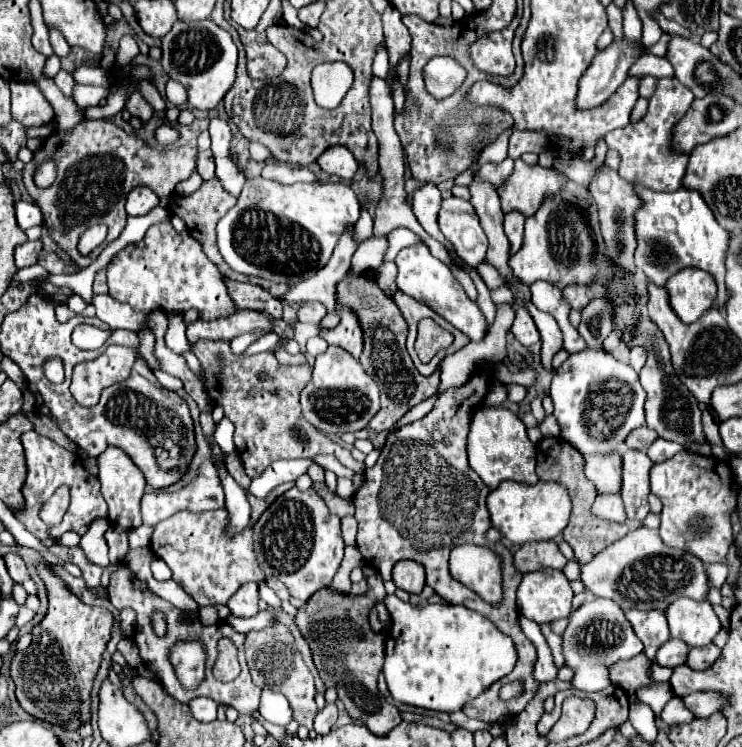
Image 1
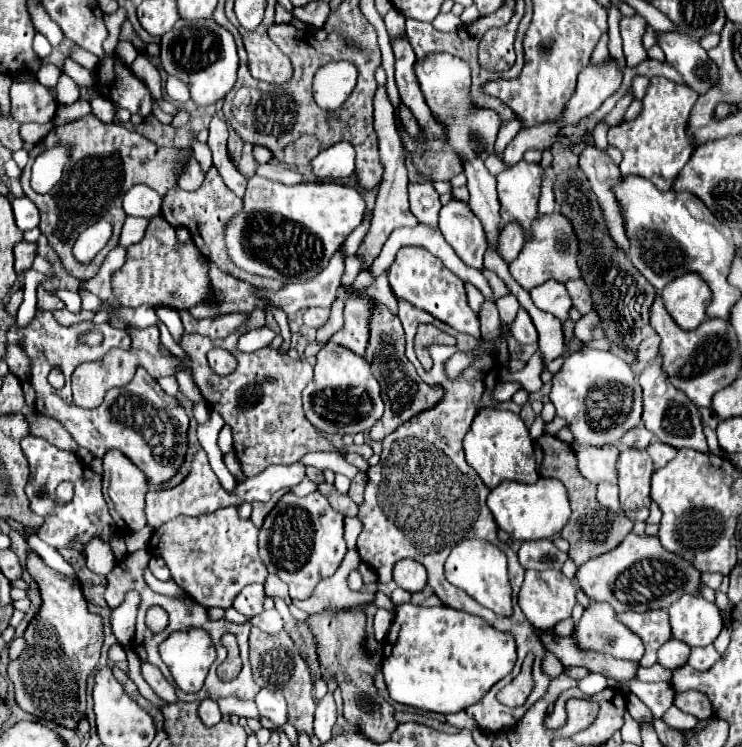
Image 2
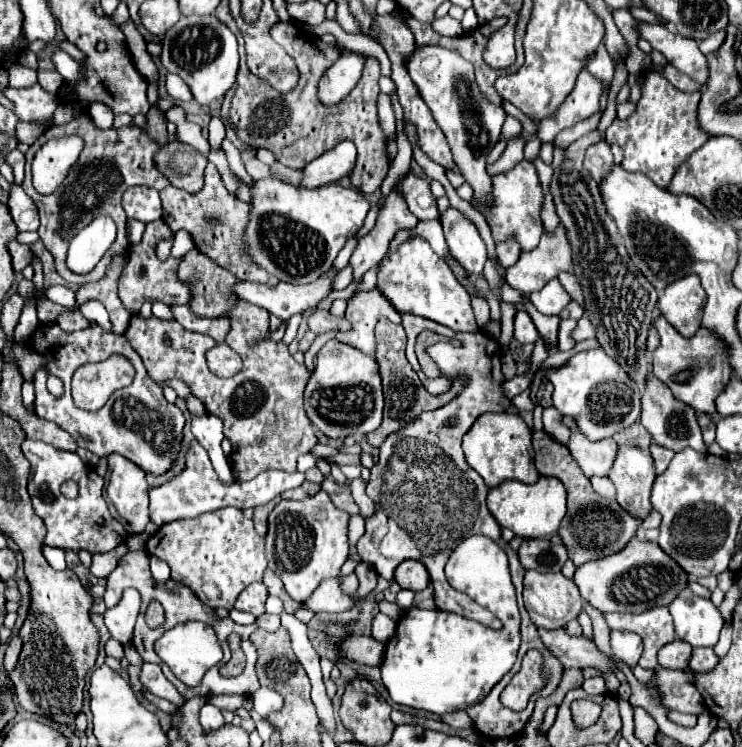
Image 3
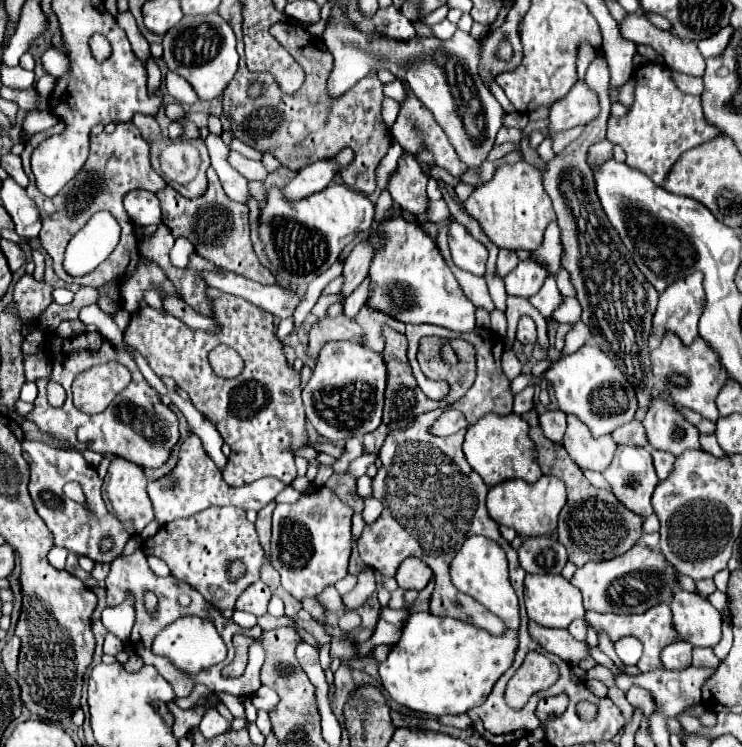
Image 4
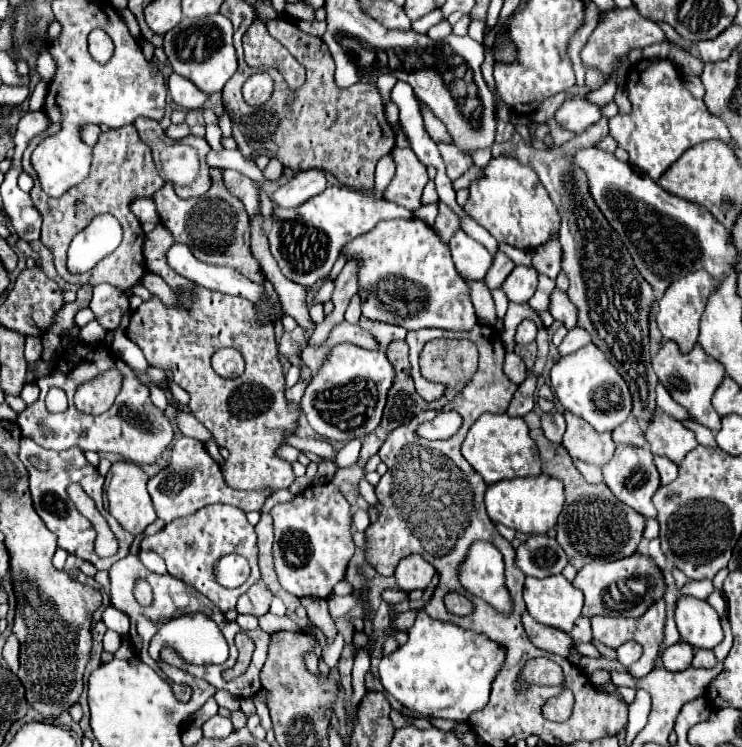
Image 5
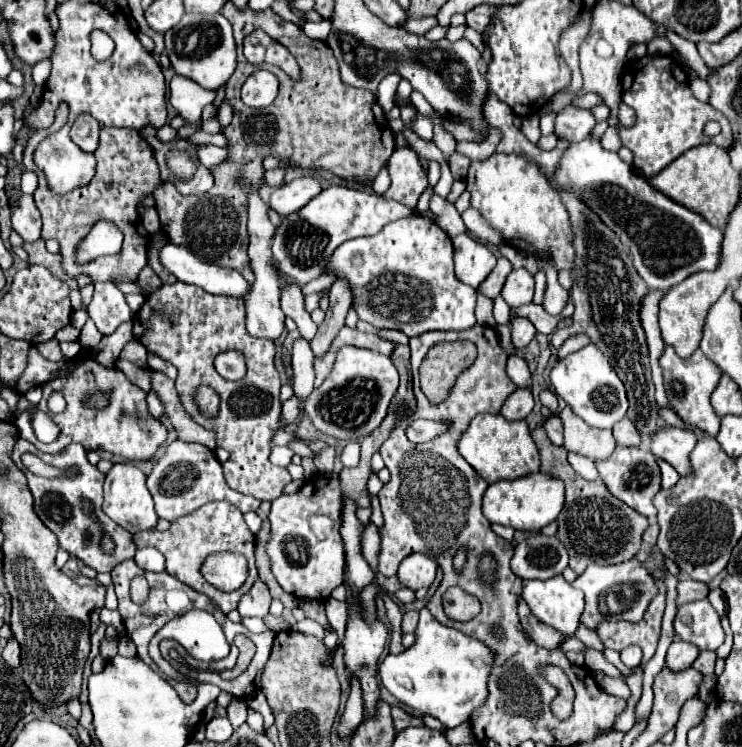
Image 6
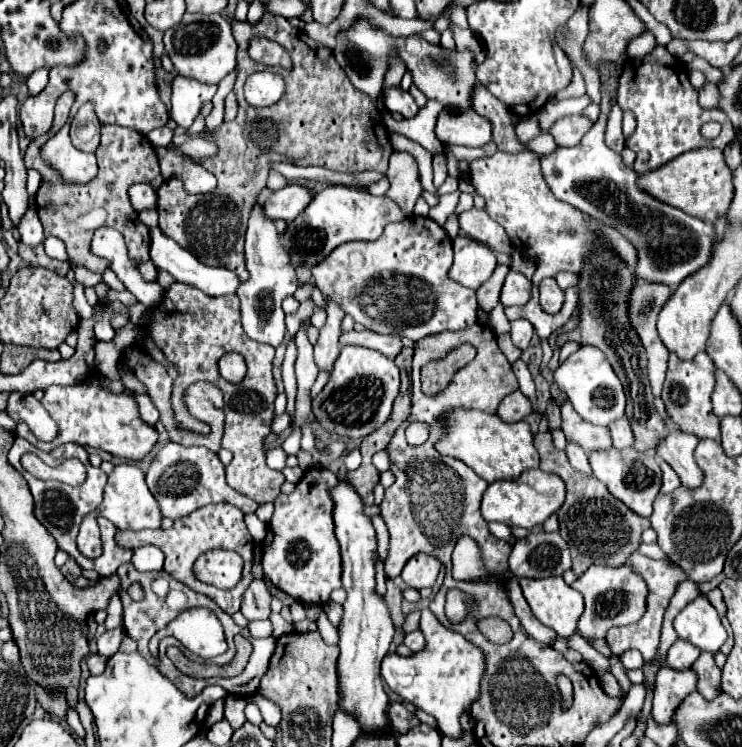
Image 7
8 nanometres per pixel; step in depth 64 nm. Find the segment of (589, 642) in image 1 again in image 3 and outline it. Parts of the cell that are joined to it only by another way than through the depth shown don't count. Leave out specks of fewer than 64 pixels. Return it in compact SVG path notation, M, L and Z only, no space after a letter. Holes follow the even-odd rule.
M610 630L610 648L616 658L624 660L630 666L638 664L640 656L642 656L642 640L640 640L640 636L636 636L632 632ZM594 676L594 678L588 678L584 680L582 684L584 692L590 694L590 696L596 696L596 694L604 694L604 680L600 676Z

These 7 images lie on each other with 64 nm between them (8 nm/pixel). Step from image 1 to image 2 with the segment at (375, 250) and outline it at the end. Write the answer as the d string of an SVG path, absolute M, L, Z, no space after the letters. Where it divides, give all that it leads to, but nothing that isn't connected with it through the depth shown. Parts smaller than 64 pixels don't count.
M352 254L346 258L346 270L342 276L342 284L352 284L354 278L364 270L364 260L360 260L360 256Z

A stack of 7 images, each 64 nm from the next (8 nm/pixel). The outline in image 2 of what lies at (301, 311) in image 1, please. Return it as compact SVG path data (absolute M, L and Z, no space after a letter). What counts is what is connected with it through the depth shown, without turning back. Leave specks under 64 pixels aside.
M308 308L308 310L304 310L302 320L306 326L318 328L328 320L328 314L330 314L330 308Z

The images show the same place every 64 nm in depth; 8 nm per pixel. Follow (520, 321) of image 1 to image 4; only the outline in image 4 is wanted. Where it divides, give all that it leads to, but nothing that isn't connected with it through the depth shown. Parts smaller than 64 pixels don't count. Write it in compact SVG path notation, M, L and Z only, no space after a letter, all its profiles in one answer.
M522 316L516 328L516 340L520 344L534 344L536 342L536 324L530 316Z

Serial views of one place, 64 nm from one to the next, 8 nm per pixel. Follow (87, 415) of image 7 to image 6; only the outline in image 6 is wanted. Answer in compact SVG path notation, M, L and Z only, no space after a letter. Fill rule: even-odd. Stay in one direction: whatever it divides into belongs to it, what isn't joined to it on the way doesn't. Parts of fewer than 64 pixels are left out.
M90 354L86 358L74 358L76 364L76 372L72 372L72 376L68 376L68 380L52 380L52 384L42 384L44 396L40 400L40 404L36 406L36 410L48 412L46 408L46 400L50 396L50 392L54 392L56 388L64 394L68 406L62 414L52 416L52 422L60 428L60 436L52 442L52 444L42 444L32 430L32 416L28 416L28 412L22 412L16 418L16 428L20 432L20 438L32 442L38 450L42 452L62 452L68 444L78 442L82 444L86 450L106 450L112 454L118 454L126 460L150 460L154 458L154 454L158 452L158 448L166 442L168 430L166 426L160 422L160 418L154 418L148 412L146 406L146 392L142 388L132 384L122 371L117 368L108 368L102 366L96 358L92 358ZM90 388L98 388L98 390L110 390L110 406L104 410L88 410L82 404L82 398L90 392Z

